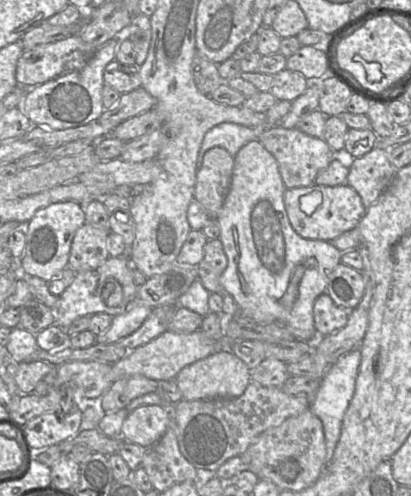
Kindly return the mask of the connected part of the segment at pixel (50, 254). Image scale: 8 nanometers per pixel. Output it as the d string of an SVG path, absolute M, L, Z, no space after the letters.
M74 201L53 203L36 211L25 224L25 247L18 263L21 274L49 282L68 266L71 244L76 231L85 223L84 205Z

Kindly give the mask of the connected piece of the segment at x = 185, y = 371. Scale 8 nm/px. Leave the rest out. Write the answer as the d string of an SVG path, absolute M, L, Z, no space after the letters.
M221 350L181 369L176 376L183 399L231 399L241 396L251 382L250 369L229 350Z

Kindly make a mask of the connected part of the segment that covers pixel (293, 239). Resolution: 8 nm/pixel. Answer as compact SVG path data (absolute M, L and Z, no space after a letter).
M255 139L253 141L250 141L249 143L247 143L246 145L244 145L236 154L236 156L234 157L234 168L233 168L233 174L232 174L232 179L231 179L231 184L230 184L230 188L228 191L228 194L225 198L224 204L222 209L220 210L220 212L218 213L217 216L217 220L219 223L219 227L220 227L220 235L219 235L219 240L221 241L222 245L223 245L223 249L224 252L227 256L227 267L225 268L225 270L223 271L223 273L220 276L220 284L222 286L222 290L223 290L223 294L230 294L234 300L236 301L238 308L239 308L239 312L241 313L242 316L244 316L247 319L250 319L258 324L271 324L271 323L279 323L282 324L284 326L286 326L290 332L292 333L294 339L296 341L305 341L305 342L310 342L310 341L315 341L318 337L324 337L324 336L319 336L315 326L314 326L314 314L313 314L313 307L314 307L314 302L317 299L318 296L320 296L323 293L326 293L326 287L328 284L328 279L329 279L329 275L331 274L331 272L335 269L335 267L341 263L341 255L343 252L341 252L339 249L337 249L330 241L324 241L324 240L319 240L319 239L308 239L308 238L303 238L300 235L298 235L295 230L293 229L289 218L288 218L288 214L285 208L285 204L284 204L284 194L286 191L286 187L283 183L280 171L279 171L279 166L277 163L277 160L275 159L275 157L262 145L262 143Z

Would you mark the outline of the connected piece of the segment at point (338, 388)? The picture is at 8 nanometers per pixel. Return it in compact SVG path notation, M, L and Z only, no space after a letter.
M359 348L352 349L341 355L321 379L320 387L314 396L310 397L310 410L323 424L326 444L326 463L332 458L339 441L343 417L355 392L360 364L361 352Z

